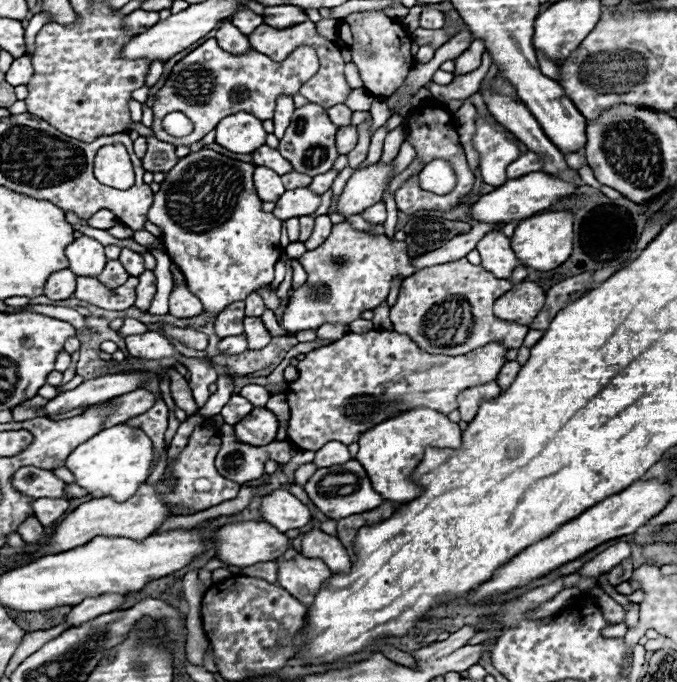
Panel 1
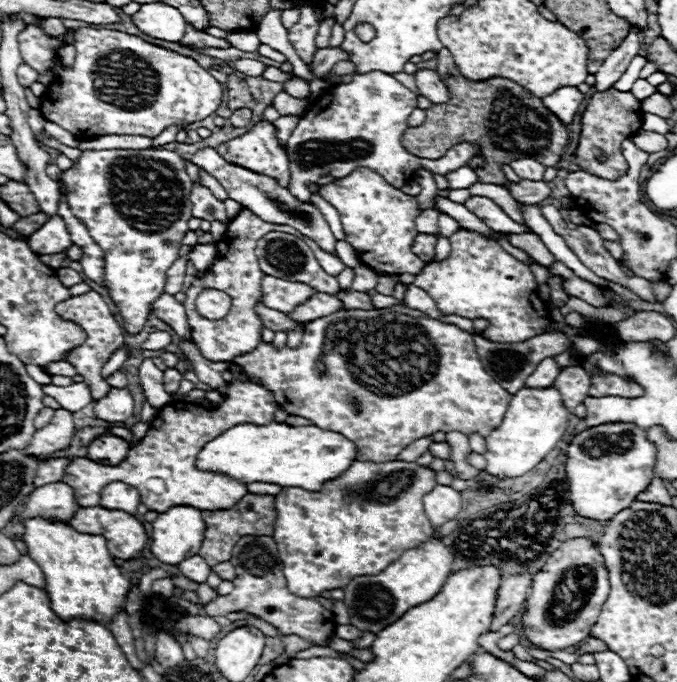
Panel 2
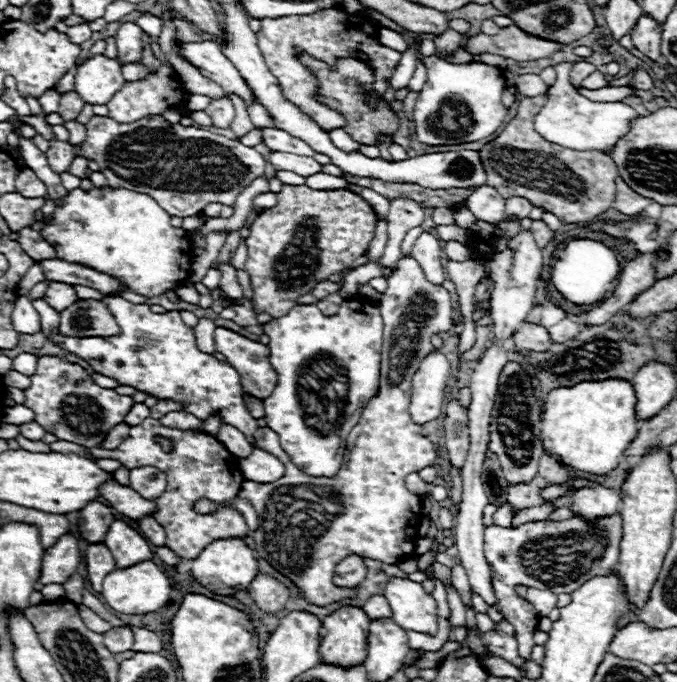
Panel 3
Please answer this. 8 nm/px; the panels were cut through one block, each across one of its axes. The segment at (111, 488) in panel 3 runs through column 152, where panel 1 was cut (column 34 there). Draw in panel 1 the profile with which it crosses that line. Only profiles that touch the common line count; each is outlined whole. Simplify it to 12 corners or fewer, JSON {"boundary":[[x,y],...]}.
{"boundary":[[38,498],[32,504],[44,528],[68,510],[66,498]]}

